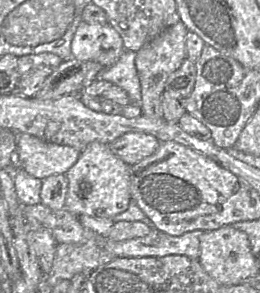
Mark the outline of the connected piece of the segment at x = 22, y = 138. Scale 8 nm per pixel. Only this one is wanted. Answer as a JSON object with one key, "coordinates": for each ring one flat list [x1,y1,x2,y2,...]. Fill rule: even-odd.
{"coordinates":[[19,134,16,139,18,165,38,179,66,174,77,162,81,151,67,145,58,145,29,134]]}

